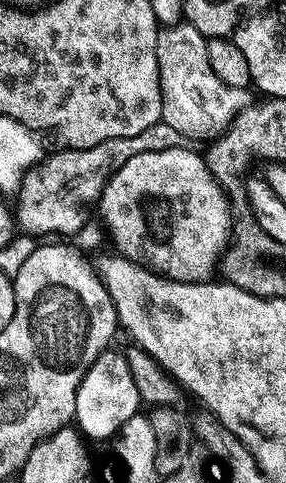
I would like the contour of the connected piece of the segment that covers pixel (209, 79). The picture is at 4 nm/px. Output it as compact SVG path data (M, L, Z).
M188 22L166 24L157 33L161 120L181 136L212 137L224 132L230 120L251 100L246 89L232 88L211 70L206 39L195 25Z

